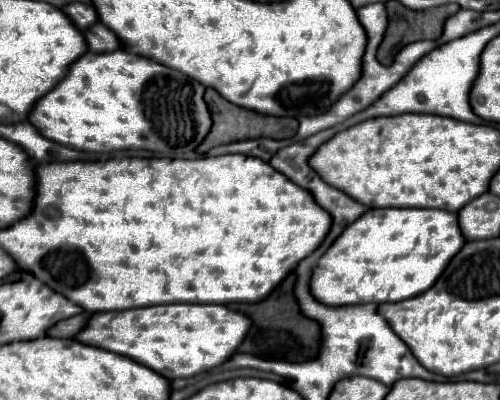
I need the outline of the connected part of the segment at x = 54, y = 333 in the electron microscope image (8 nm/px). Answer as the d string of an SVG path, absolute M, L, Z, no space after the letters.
M81 313L81 315L69 317L69 319L57 323L57 327L51 327L47 335L49 337L75 337L77 331L81 331L81 327L85 327L87 317L89 317L89 313Z

